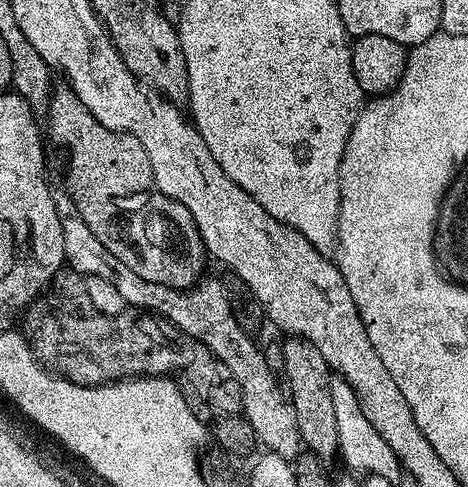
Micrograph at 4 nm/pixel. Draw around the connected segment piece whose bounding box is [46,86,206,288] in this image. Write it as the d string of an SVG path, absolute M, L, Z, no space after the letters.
M67 86L57 87L48 101L46 132L60 148L68 151L68 173L64 176L66 195L72 199L82 222L90 226L90 234L126 265L138 278L167 288L191 288L205 275L206 253L200 231L190 214L177 200L170 199L153 186L150 158L138 138L129 132L115 132L98 123L82 106L79 98Z

